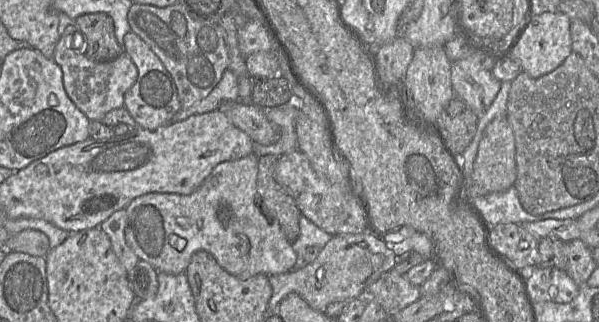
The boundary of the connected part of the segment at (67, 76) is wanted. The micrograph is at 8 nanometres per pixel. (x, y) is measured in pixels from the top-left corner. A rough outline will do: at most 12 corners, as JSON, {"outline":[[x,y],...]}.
{"outline":[[68,25],[53,60],[91,121],[124,107],[138,70],[126,53],[98,62]]}

